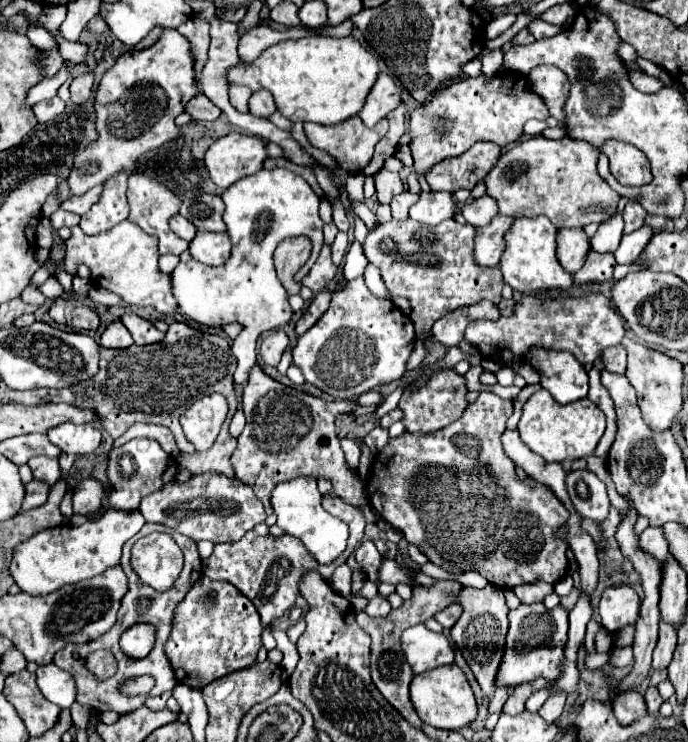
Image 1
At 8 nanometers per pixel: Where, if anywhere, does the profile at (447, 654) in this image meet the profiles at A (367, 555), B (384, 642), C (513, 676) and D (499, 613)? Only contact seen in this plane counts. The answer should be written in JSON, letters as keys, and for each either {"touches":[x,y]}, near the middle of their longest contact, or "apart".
{"A":"apart","B":{"touches":[401,647]},"C":"apart","D":{"touches":[450,639]}}

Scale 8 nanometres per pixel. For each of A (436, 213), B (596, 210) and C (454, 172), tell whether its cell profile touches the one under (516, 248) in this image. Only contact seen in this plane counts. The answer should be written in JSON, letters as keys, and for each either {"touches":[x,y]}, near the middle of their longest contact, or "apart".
{"A":"apart","B":{"touches":[537,215]},"C":"apart"}

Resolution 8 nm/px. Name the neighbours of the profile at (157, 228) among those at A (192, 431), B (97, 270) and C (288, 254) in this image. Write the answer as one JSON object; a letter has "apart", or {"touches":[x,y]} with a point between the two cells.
{"A":"apart","B":{"touches":[146,232]},"C":"apart"}

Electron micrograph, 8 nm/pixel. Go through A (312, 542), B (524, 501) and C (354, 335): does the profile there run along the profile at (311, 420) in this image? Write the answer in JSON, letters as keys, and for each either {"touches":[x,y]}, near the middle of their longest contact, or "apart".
{"A":{"touches":[286,482]},"B":{"touches":[367,493]},"C":{"touches":[346,399]}}

